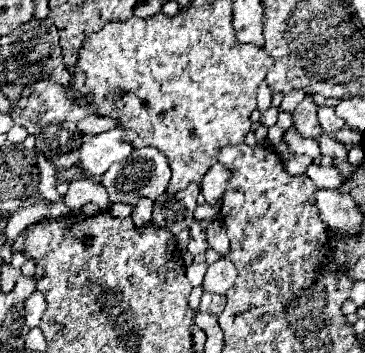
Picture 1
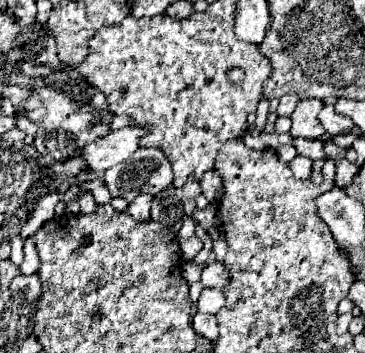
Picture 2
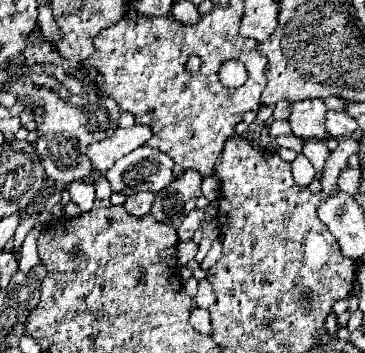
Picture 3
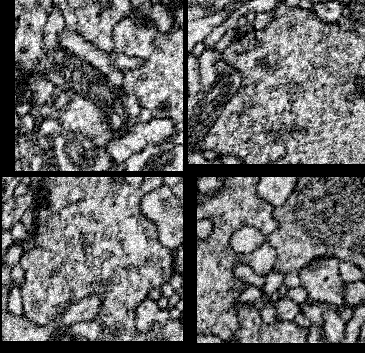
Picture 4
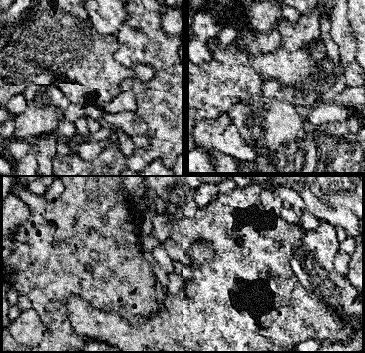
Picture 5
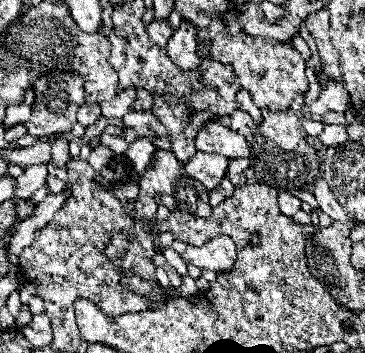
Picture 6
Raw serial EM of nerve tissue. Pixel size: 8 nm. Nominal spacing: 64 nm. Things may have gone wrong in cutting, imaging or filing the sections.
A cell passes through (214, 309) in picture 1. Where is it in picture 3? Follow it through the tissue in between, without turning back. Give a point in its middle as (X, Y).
(206, 299)

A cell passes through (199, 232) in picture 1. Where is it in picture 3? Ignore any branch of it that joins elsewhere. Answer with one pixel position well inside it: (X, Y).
(187, 250)

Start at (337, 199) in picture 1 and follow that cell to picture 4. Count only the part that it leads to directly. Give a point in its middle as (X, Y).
(161, 207)

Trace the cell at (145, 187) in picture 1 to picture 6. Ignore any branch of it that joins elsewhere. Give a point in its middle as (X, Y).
(211, 170)

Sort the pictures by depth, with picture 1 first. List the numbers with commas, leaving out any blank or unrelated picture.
1, 2, 3, 4, 5, 6

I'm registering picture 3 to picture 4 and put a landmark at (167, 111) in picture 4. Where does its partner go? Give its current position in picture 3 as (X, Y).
(153, 117)

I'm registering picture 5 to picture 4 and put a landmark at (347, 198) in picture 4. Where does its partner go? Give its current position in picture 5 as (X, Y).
(41, 29)

